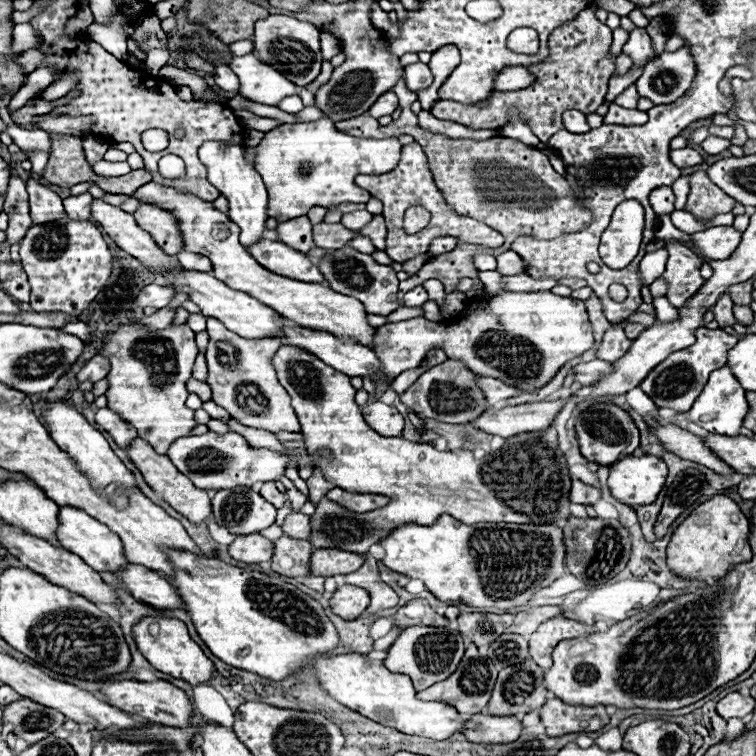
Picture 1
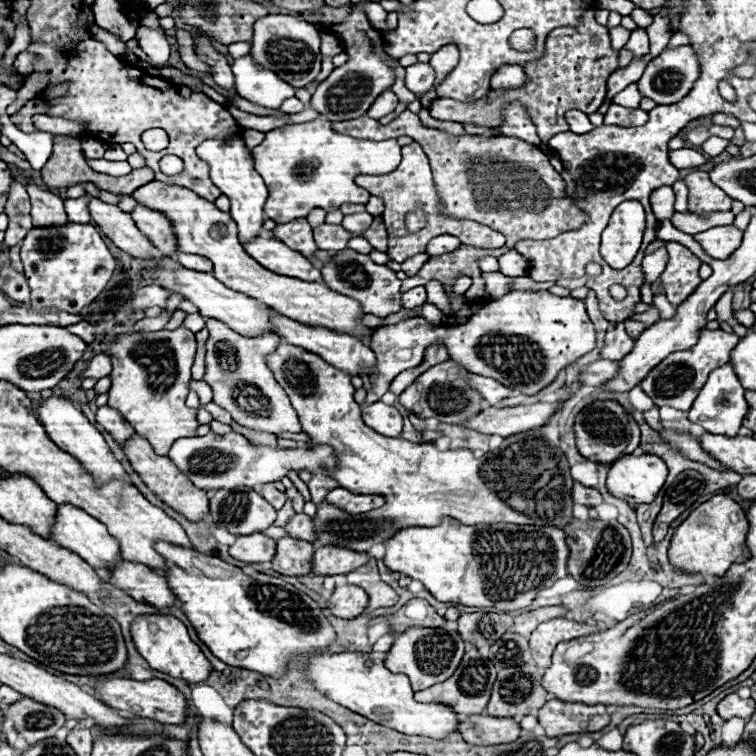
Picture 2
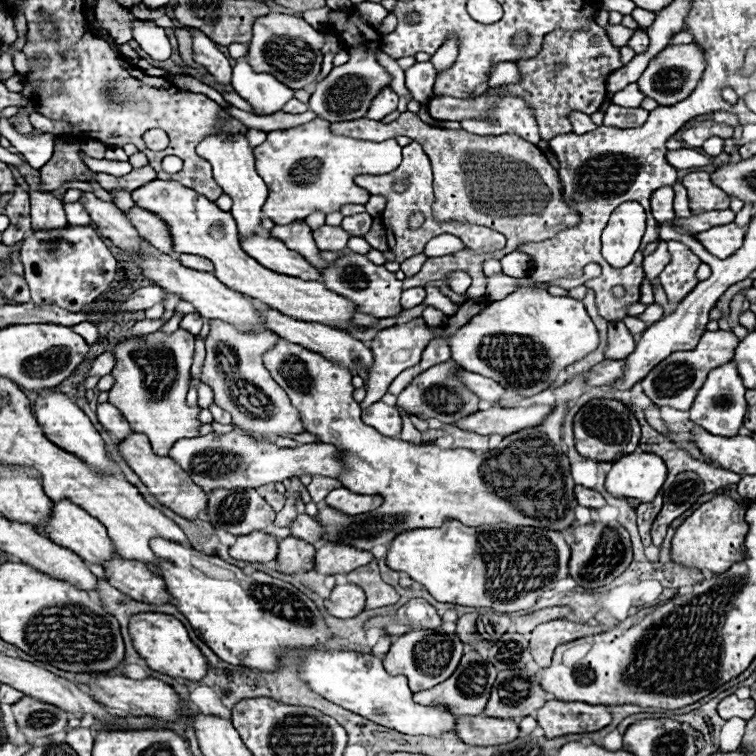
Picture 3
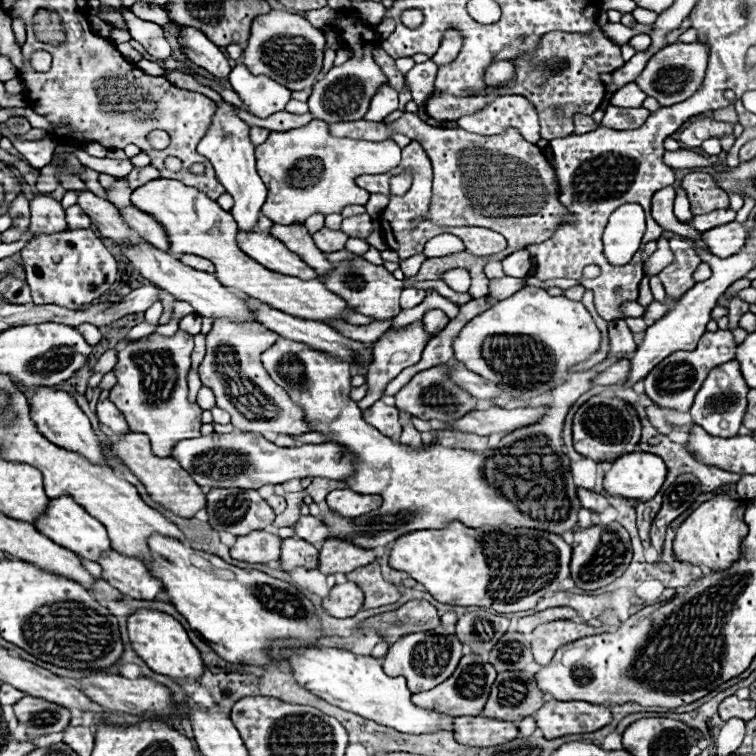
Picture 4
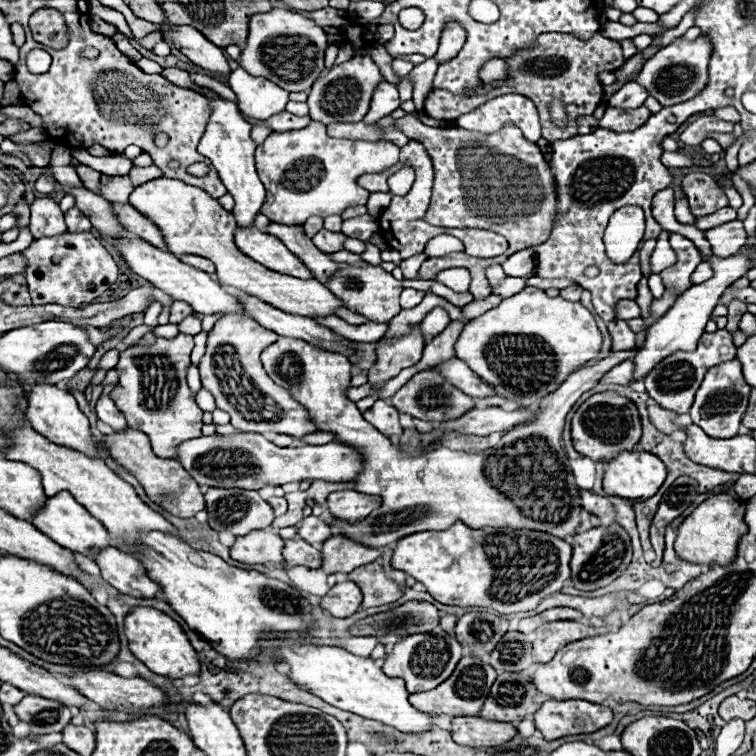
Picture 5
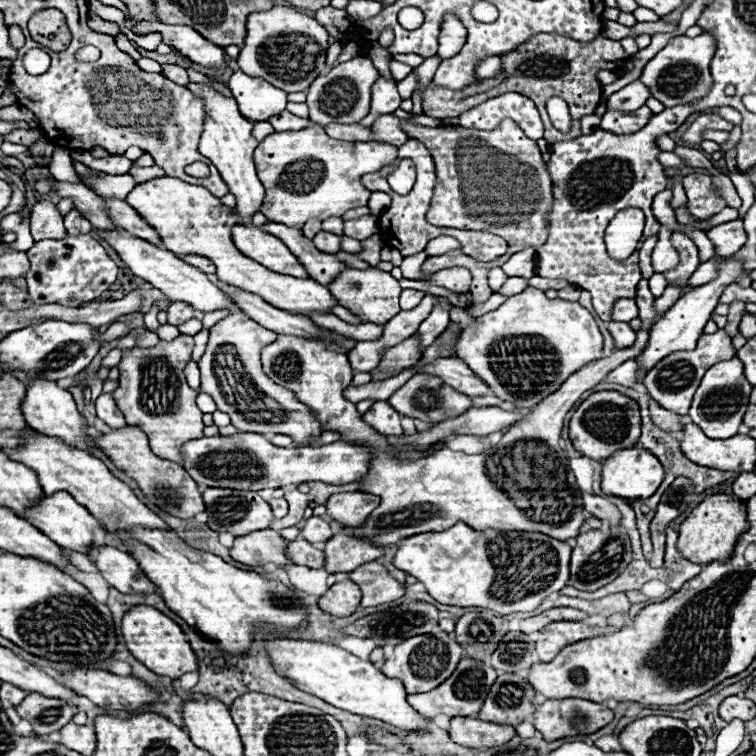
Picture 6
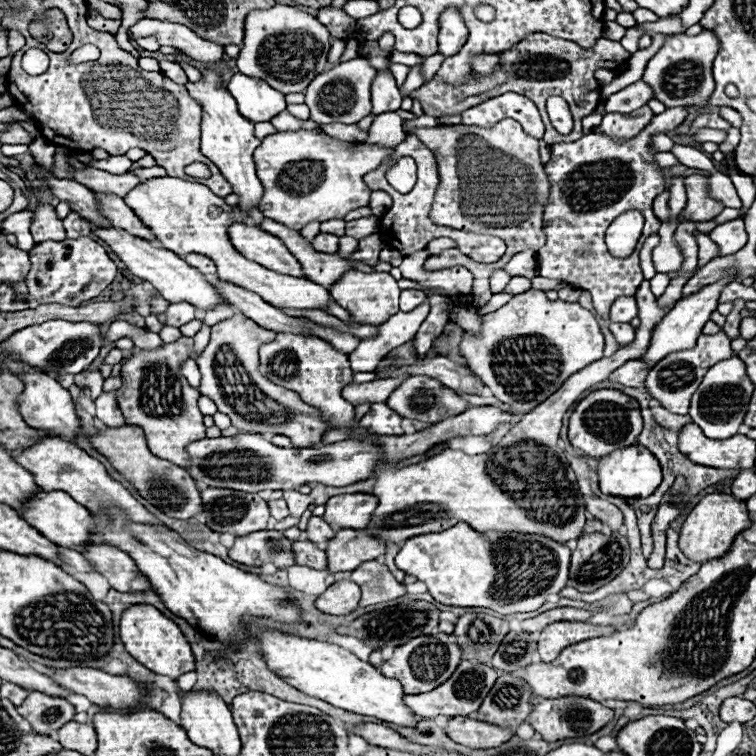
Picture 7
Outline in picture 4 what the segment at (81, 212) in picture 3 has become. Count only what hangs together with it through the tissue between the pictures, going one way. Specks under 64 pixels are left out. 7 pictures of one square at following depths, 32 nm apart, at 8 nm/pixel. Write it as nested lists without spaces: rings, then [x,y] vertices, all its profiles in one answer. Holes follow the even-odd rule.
[[[78,204],[66,208],[66,220],[68,220],[68,228],[70,230],[74,230],[74,228],[86,228],[86,226],[92,224],[88,214]]]

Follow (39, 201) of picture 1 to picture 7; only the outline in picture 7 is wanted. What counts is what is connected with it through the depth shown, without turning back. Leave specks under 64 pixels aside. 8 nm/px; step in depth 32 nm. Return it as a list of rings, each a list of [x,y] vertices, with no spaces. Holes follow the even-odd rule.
[[[38,204],[32,218],[32,236],[34,242],[44,242],[46,238],[66,238],[62,220],[56,214],[56,208],[52,204]]]

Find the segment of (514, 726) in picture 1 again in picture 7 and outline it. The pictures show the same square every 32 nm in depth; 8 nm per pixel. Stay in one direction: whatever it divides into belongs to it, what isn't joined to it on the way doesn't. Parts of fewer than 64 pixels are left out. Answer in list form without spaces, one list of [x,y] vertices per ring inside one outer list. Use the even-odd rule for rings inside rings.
[[[462,716],[450,718],[444,730],[454,742],[468,748],[496,748],[514,736],[510,728],[502,728],[482,720],[462,718]]]

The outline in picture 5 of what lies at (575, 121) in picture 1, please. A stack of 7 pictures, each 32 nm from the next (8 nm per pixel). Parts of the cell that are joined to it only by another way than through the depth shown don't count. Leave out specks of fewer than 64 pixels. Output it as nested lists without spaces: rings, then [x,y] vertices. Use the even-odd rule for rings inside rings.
[[[578,116],[576,124],[578,124],[578,134],[586,134],[598,128],[598,120],[594,116]]]

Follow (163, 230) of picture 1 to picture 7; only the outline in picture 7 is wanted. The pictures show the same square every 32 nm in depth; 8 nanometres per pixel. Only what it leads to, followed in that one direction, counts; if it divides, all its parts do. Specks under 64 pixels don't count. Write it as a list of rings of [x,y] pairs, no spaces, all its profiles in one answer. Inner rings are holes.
[[[98,194],[100,206],[102,206],[102,214],[106,214],[112,222],[112,226],[128,230],[130,234],[144,238],[144,240],[154,240],[152,230],[134,214],[134,210],[130,206],[126,206],[126,202],[114,194]]]

